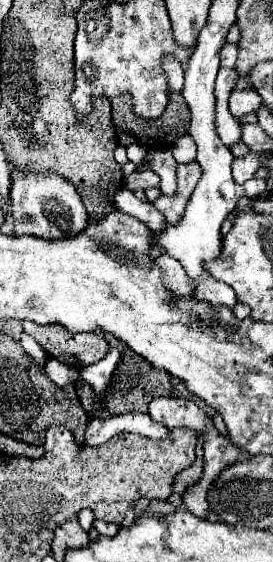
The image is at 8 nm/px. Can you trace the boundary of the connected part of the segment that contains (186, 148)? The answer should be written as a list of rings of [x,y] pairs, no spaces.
[[[189,134],[175,139],[170,149],[177,163],[195,161],[195,143],[193,143],[193,139],[189,137]]]

